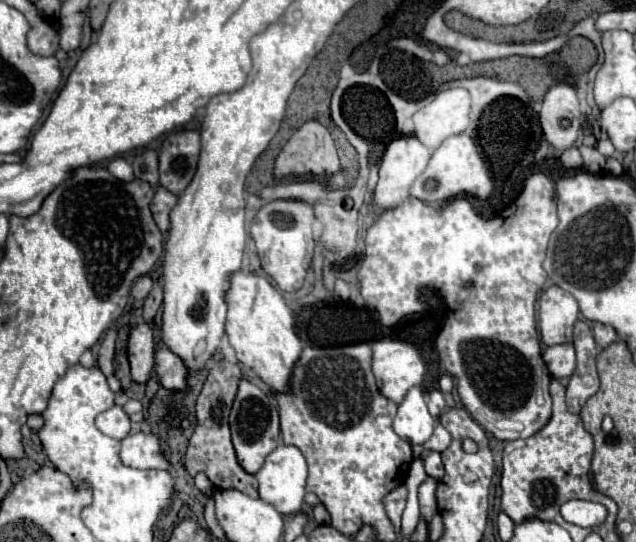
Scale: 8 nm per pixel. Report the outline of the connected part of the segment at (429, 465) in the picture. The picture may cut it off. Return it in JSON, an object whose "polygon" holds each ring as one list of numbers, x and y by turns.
{"polygon":[[428,452,424,456,424,468,426,468,426,474,432,476,434,480,440,480,442,474,444,474,444,466,442,466,442,460,440,460,440,452]]}

